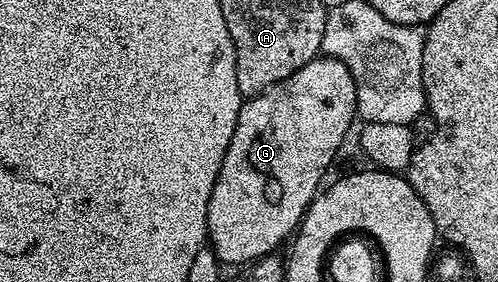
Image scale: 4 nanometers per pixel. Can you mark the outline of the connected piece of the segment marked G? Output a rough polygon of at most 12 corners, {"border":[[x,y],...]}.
{"border":[[343,62],[242,103],[205,219],[222,265],[296,233],[355,121]]}

